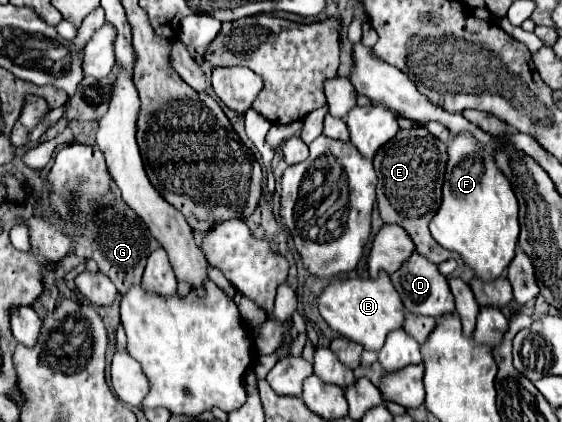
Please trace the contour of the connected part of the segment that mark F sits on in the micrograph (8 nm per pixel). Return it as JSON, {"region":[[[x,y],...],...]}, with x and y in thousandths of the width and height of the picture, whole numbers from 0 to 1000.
{"region":[[[833,313],[804,322],[797,336],[786,488],[765,526],[765,550],[786,588],[815,597],[858,664],[886,659],[915,611],[925,555],[922,474],[875,365]]]}

